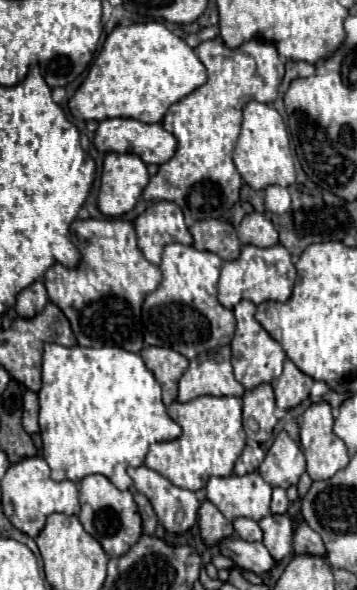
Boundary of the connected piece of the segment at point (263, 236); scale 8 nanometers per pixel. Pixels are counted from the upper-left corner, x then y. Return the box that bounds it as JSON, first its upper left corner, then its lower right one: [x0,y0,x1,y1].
[238,212,278,248]

